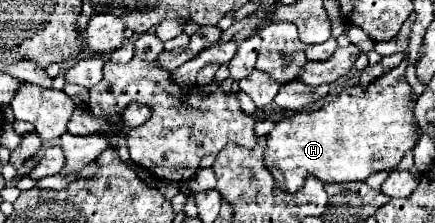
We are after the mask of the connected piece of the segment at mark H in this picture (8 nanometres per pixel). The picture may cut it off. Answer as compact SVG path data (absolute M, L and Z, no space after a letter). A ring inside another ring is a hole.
M404 63L396 69L384 73L368 87L348 87L334 101L316 111L300 111L288 119L276 123L268 133L268 145L264 151L264 163L272 171L276 185L284 191L298 191L302 187L306 173L314 175L326 183L342 181L364 181L368 175L378 171L392 171L400 159L414 149L418 143L418 127L414 125L414 93L404 79Z

